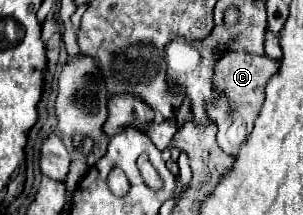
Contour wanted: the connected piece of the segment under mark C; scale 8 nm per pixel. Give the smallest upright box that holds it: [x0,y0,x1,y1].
[205,50,279,156]

